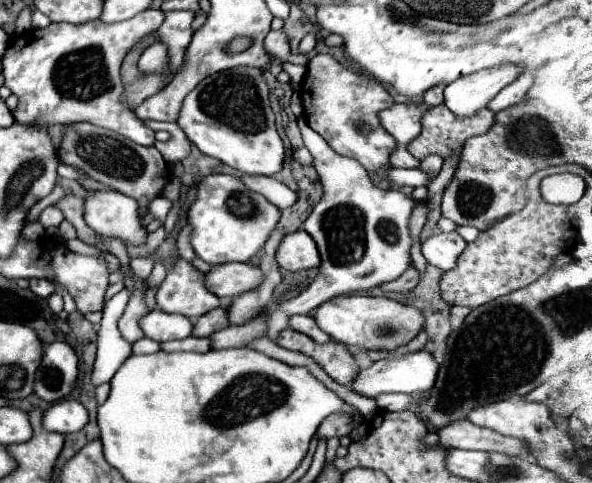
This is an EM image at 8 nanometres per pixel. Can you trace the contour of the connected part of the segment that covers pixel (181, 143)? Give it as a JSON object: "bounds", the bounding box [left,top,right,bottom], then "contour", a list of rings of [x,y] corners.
{"bounds":[143,120,191,164],"contour":[[[143,120],[143,122],[155,132],[160,130],[169,130],[171,132],[171,140],[167,140],[167,142],[155,142],[155,146],[159,148],[159,152],[163,154],[163,158],[169,164],[179,162],[179,160],[183,160],[189,154],[191,144],[189,144],[185,132],[181,132],[181,128],[179,128],[177,122],[159,122],[152,120]]]}

